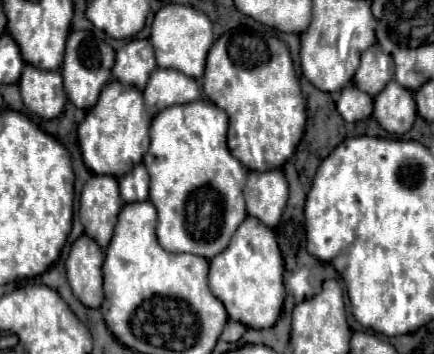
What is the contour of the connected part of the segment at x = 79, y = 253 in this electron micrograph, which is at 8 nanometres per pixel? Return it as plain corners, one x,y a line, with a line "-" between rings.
86,235
74,241
66,259
66,275
72,293
86,307
100,307
102,303
102,261
100,247

